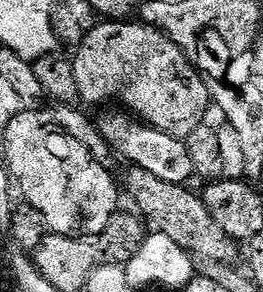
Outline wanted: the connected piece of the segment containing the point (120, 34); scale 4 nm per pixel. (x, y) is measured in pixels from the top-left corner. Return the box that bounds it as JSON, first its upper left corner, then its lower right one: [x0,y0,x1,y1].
[71,20,209,135]

